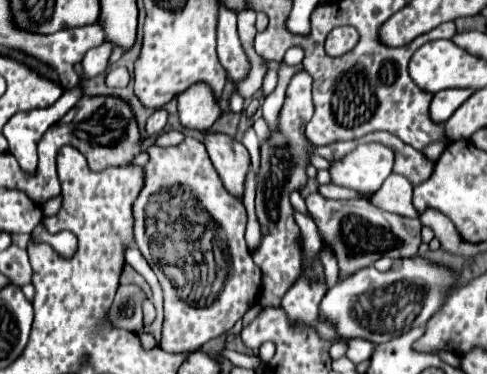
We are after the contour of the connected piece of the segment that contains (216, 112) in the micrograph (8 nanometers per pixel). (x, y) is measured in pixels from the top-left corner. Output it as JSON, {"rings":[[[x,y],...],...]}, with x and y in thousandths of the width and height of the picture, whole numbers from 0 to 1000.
{"rings":[[[402,222],[366,259],[366,307],[382,345],[419,356],[452,313],[452,286],[444,281],[431,238],[419,222]]]}

